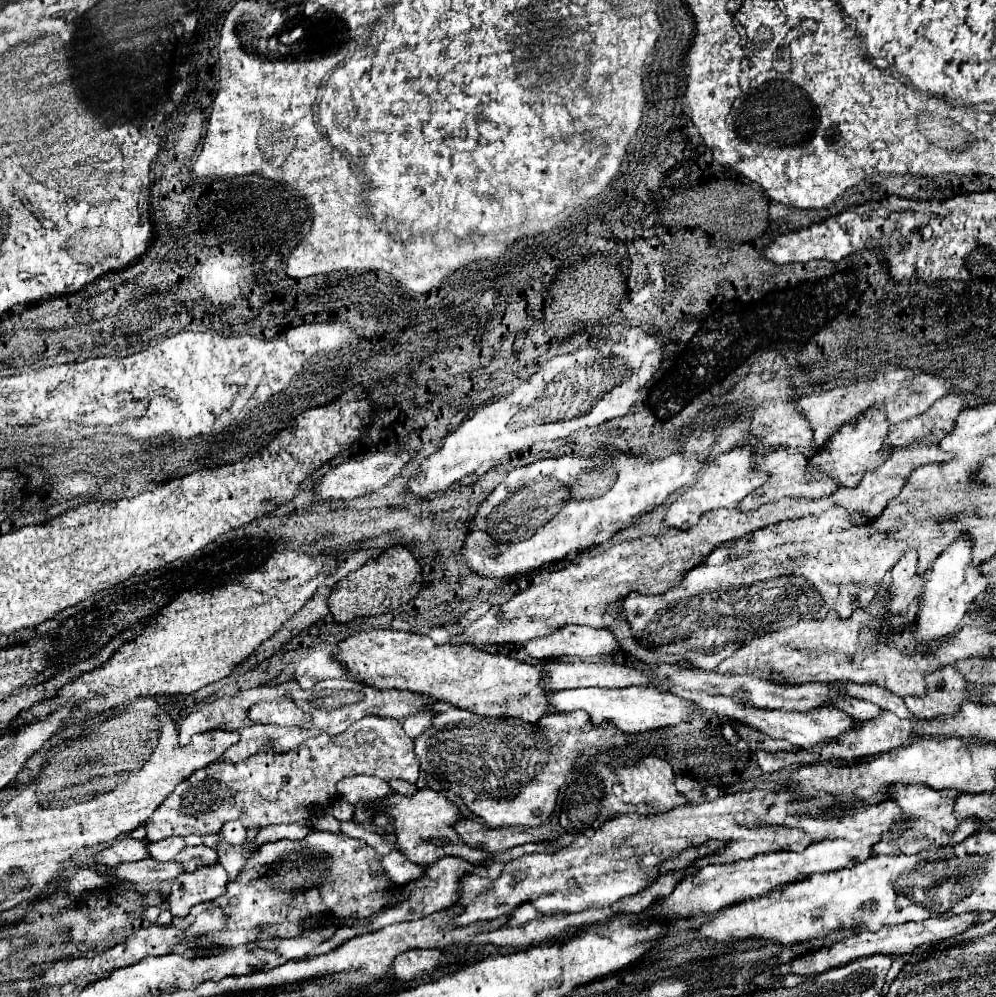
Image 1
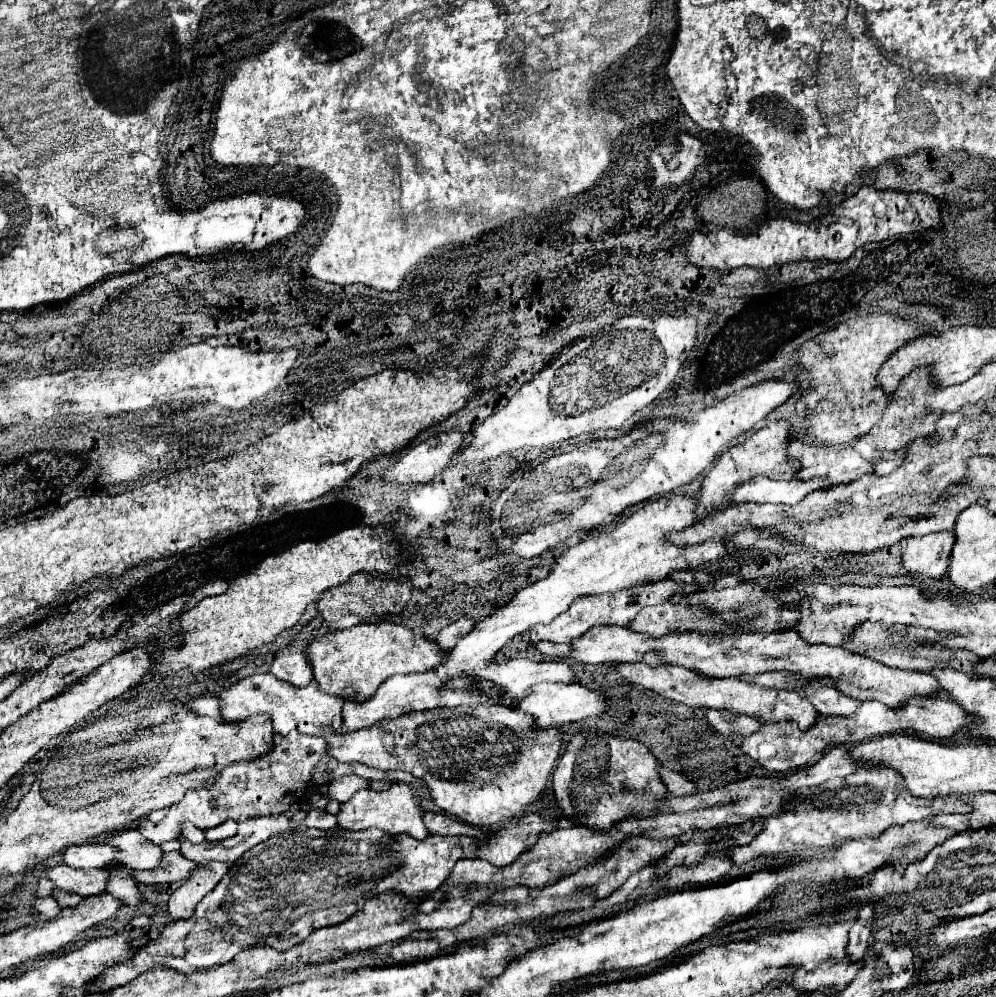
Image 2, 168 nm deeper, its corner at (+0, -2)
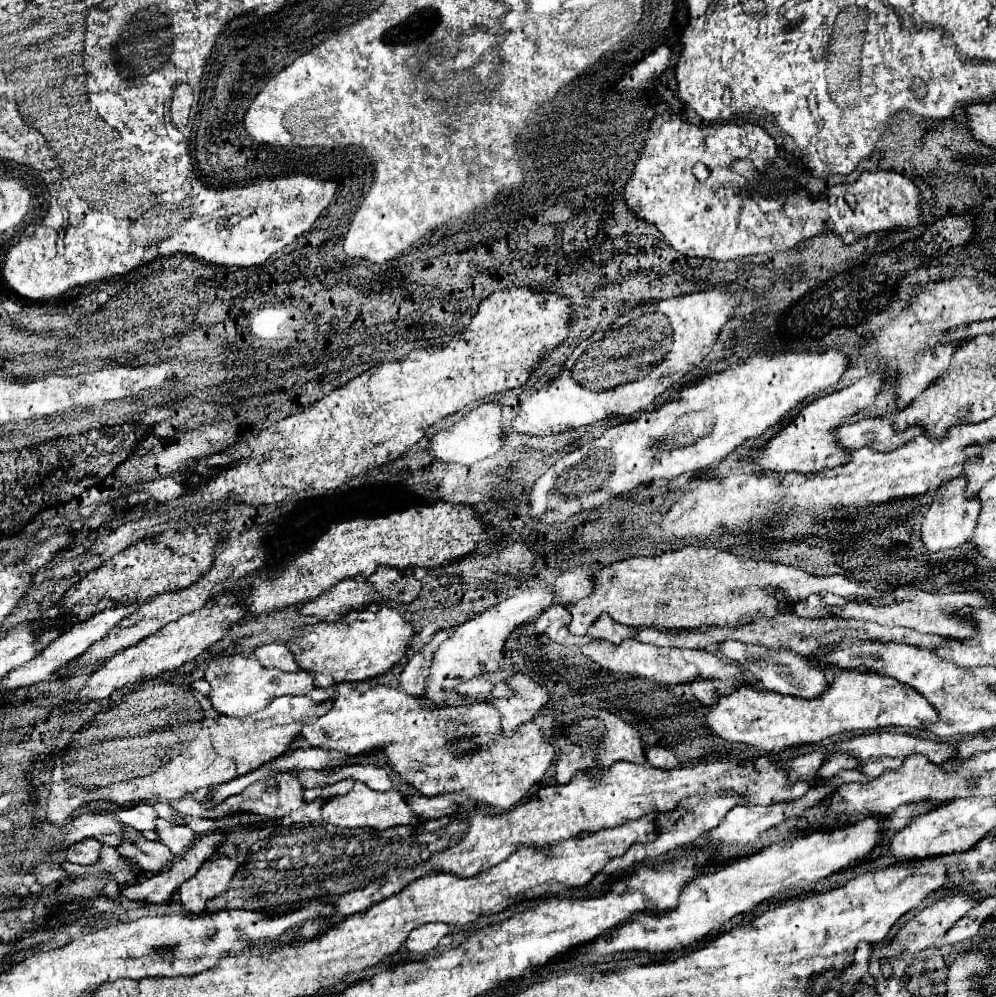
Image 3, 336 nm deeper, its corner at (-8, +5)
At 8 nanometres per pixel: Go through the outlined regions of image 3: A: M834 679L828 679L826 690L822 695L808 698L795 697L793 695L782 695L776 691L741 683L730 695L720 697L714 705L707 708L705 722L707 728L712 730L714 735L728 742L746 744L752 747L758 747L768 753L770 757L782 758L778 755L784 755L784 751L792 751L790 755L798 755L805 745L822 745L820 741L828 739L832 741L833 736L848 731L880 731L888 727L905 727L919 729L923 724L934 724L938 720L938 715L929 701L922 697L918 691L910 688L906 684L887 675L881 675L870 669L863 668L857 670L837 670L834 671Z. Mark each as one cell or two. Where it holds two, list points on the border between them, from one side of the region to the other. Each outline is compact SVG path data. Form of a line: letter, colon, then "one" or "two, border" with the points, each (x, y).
A: one

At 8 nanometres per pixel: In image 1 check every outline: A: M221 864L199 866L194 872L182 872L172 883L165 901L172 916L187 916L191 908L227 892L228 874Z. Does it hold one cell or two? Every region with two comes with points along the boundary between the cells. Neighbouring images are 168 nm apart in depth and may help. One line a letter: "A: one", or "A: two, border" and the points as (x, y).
A: one

